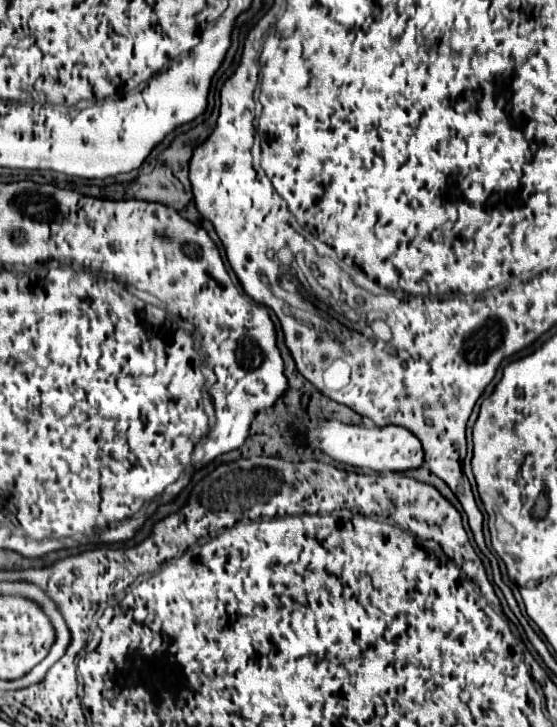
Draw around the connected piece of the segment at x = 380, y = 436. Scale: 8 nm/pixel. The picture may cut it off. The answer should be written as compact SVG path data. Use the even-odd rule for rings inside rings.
M321 421L307 431L311 437L309 443L321 449L325 455L349 463L355 467L369 467L373 471L407 471L421 467L425 453L421 441L405 427L389 425L389 427L373 427L367 429L363 425L343 425L339 421Z

